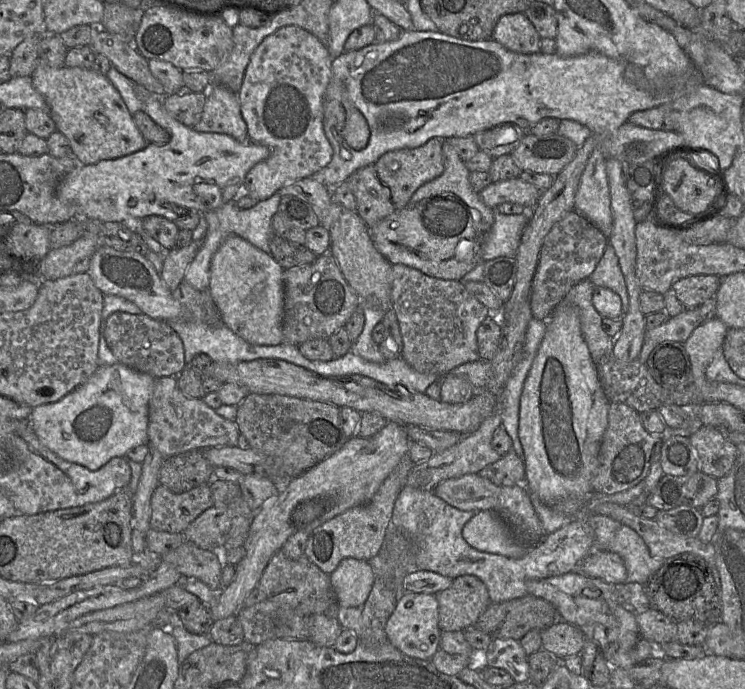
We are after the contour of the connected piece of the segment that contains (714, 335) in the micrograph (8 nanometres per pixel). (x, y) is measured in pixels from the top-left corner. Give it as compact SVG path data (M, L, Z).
M715 317L696 328L684 344L692 364L693 381L700 392L708 383L706 369L716 351L722 348L728 329Z

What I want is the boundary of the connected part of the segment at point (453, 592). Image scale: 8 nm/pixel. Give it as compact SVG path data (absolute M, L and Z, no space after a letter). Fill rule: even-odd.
M474 575L458 576L447 589L434 595L438 601L438 624L442 631L464 631L474 627L480 615L491 603L486 585Z

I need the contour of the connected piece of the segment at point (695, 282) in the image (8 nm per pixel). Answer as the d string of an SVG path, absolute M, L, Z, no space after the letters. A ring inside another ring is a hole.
M694 275L677 281L672 289L685 309L693 309L715 296L720 283L716 275Z

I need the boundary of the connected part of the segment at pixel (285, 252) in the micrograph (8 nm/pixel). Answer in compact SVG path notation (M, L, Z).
M276 234L271 237L269 247L270 255L285 270L300 265L312 264L318 257L305 245L292 243Z

